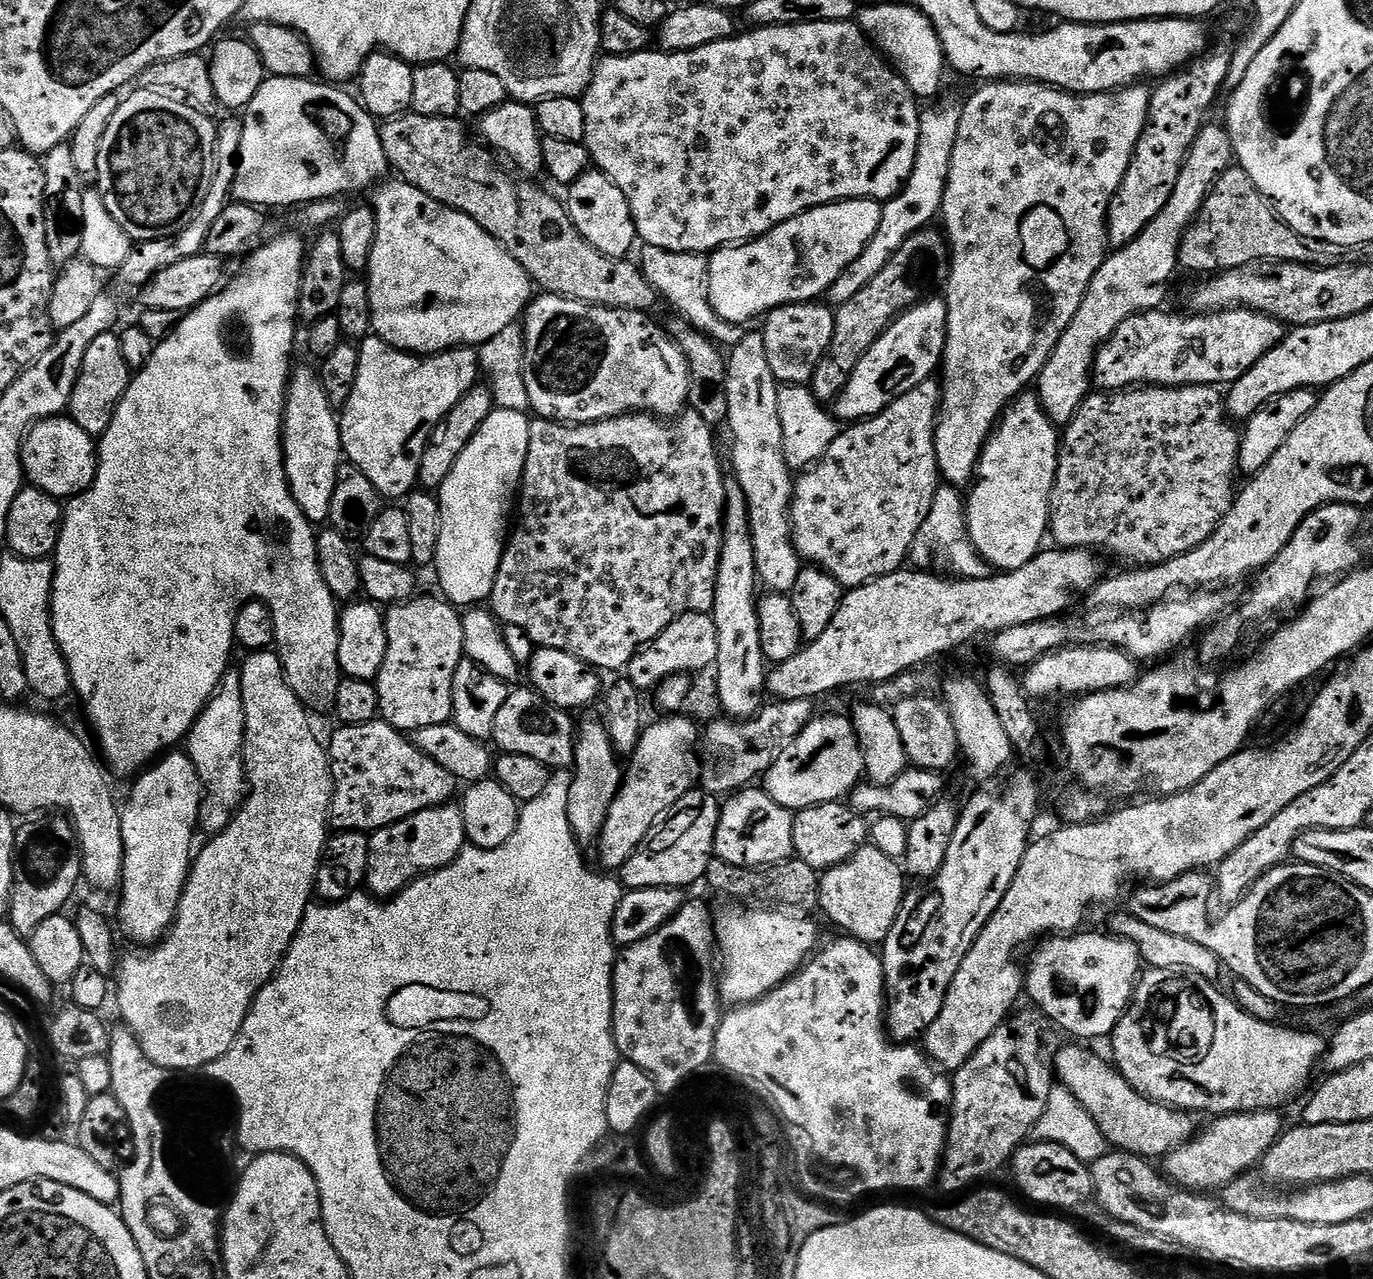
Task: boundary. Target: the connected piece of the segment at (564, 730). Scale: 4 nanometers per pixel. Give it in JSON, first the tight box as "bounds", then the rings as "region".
{"bounds":[492,686,577,770],"region":[[[525,686],[509,691],[506,702],[502,702],[502,710],[498,710],[498,718],[494,718],[492,740],[500,747],[501,753],[526,754],[526,758],[535,758],[549,770],[568,770],[576,759],[577,725],[563,708],[555,708],[539,692]]]}

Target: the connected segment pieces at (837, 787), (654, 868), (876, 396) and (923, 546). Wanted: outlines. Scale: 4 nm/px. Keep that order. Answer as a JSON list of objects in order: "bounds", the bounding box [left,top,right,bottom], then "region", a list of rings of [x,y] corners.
[{"bounds":[762,714,864,810],"region":[[[816,714],[795,738],[777,752],[776,759],[762,777],[762,787],[782,807],[799,810],[815,804],[843,801],[861,783],[864,775],[864,759],[851,719],[847,715]]]},{"bounds":[618,790,721,890],"region":[[[690,790],[670,810],[664,813],[659,820],[650,826],[646,838],[638,842],[634,854],[626,863],[618,869],[618,879],[625,889],[634,888],[678,888],[688,890],[691,884],[696,884],[707,877],[707,864],[714,857],[712,847],[718,830],[718,818],[720,817],[721,801],[713,793],[703,790]]]},{"bounds":[834,299,948,422],"region":[[[921,299],[919,304],[901,312],[876,339],[874,346],[864,353],[834,401],[835,415],[841,421],[859,422],[877,416],[902,394],[929,379],[935,368],[937,371],[941,367],[948,329],[948,306],[943,299],[932,299]]]},{"bounds":[910,482,994,580],"region":[[[947,482],[941,483],[934,494],[934,502],[930,506],[930,514],[926,514],[926,522],[918,530],[916,540],[912,543],[910,560],[917,569],[928,570],[933,566],[932,556],[942,563],[948,564],[953,577],[962,580],[981,580],[993,575],[994,569],[986,563],[974,550],[974,546],[968,537],[966,523],[966,500],[961,489]]]}]

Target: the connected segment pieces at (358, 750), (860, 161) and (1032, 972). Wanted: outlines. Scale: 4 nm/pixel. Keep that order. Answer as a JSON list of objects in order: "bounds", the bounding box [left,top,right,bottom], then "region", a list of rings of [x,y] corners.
[{"bounds":[327,718,458,834],"region":[[[382,718],[365,724],[350,724],[337,727],[332,741],[327,741],[328,763],[332,765],[332,783],[336,789],[332,795],[330,820],[337,829],[355,830],[365,834],[377,832],[380,828],[390,826],[418,810],[430,810],[439,804],[449,803],[458,792],[458,782],[450,770],[442,770],[434,758],[422,754],[415,743],[405,733],[390,726]]]},{"bounds":[580,20,921,254],"region":[[[852,20],[806,22],[773,28],[753,27],[748,31],[752,32],[741,31],[729,40],[710,42],[710,46],[689,52],[645,50],[629,56],[605,55],[596,61],[588,88],[580,100],[582,114],[586,114],[583,145],[588,150],[591,163],[607,174],[614,186],[622,190],[622,194],[626,194],[637,237],[645,240],[643,243],[647,247],[661,248],[667,252],[711,254],[717,248],[756,240],[774,226],[824,204],[834,204],[838,200],[889,200],[904,189],[904,183],[914,170],[914,158],[920,141],[921,109],[916,108],[918,97],[865,36],[859,23]]]},{"bounds":[1026,931,1142,1042],"region":[[[1088,931],[1052,934],[1041,939],[1031,949],[1032,961],[1026,964],[1026,996],[1029,996],[1041,1008],[1039,1011],[1045,1017],[1048,1015],[1066,1035],[1077,1036],[1080,1039],[1077,1041],[1080,1042],[1096,1040],[1099,1036],[1111,1037],[1117,1021],[1132,1000],[1132,991],[1136,989],[1136,982],[1142,971],[1138,950],[1130,941],[1119,939],[1112,934],[1103,936],[1100,932]]]}]

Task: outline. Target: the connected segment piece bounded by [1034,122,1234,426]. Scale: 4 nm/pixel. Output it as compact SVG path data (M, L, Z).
M1220 122L1205 123L1198 138L1194 138L1188 157L1184 159L1178 182L1174 185L1174 194L1170 194L1170 202L1166 202L1162 214L1146 225L1134 242L1105 255L1104 265L1094 274L1082 298L1082 306L1078 306L1078 314L1070 318L1046 366L1042 366L1040 375L1034 381L1040 405L1053 424L1069 424L1081 402L1089 396L1096 350L1110 339L1114 330L1126 322L1126 318L1137 316L1139 312L1151 312L1163 305L1160 303L1168 296L1168 283L1178 272L1178 253L1184 229L1189 228L1200 213L1208 191L1214 187L1221 172L1233 167L1233 164L1232 139L1228 137L1227 127Z

